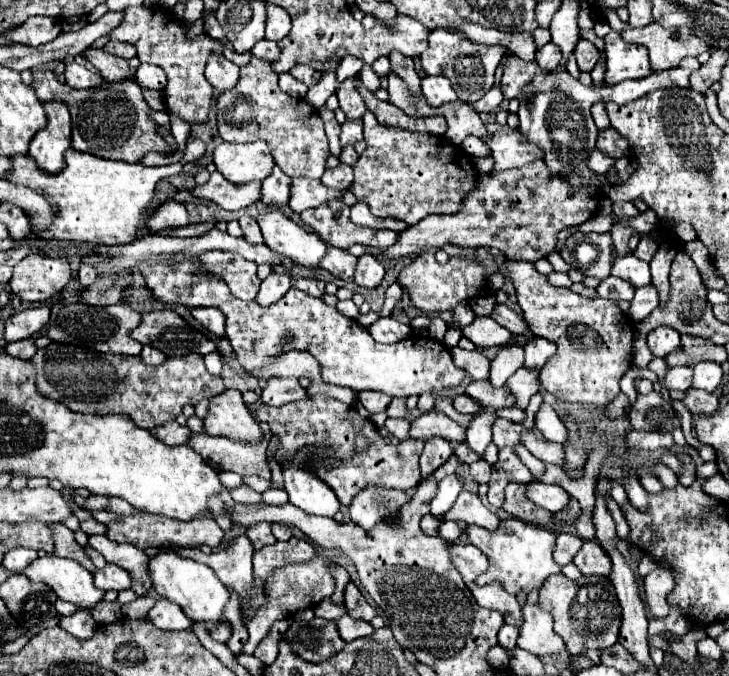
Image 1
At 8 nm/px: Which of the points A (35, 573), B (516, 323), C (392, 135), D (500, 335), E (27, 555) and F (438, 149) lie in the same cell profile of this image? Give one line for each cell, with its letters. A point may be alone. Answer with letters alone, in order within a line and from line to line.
A
B
C F
D
E

